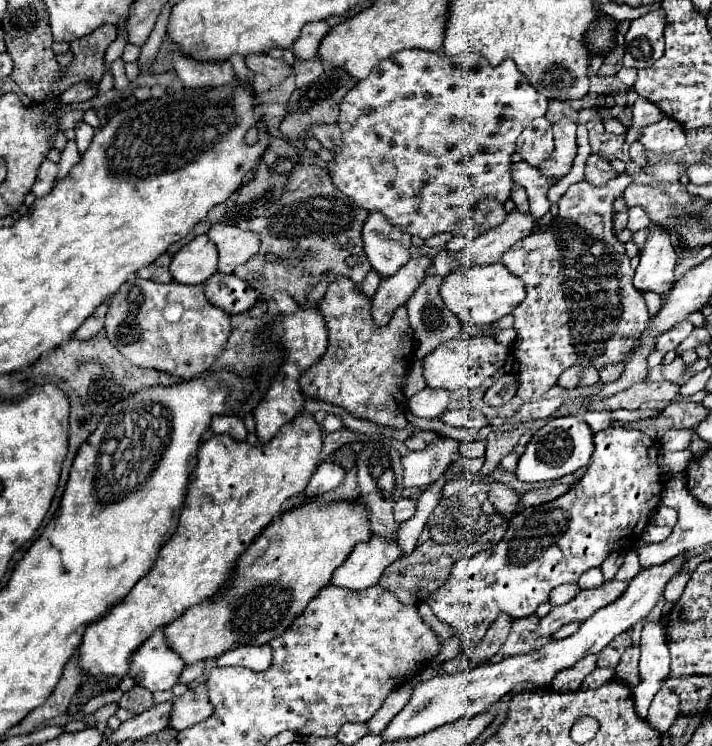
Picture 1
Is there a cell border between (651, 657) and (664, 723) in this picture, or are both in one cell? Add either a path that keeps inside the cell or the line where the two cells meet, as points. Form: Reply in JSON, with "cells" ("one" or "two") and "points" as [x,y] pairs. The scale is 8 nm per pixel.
{"cells":"two","points":[[646,719],[648,715],[648,710],[650,709],[650,704],[653,702],[654,696],[656,696],[658,690],[661,690],[663,688]]}

